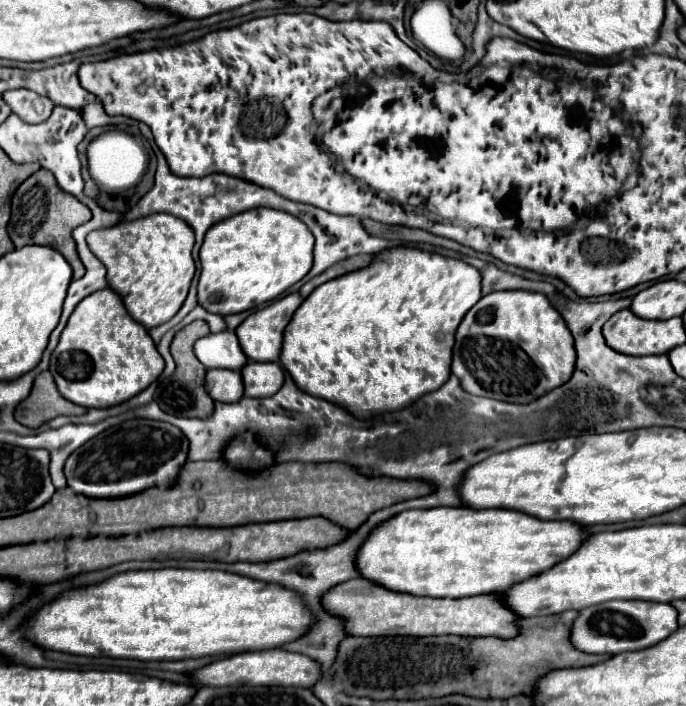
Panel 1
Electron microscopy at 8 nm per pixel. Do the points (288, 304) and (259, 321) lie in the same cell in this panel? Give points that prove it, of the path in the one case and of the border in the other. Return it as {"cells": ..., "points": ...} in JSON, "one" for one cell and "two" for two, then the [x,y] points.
{"cells":"one","points":[[273,311]]}

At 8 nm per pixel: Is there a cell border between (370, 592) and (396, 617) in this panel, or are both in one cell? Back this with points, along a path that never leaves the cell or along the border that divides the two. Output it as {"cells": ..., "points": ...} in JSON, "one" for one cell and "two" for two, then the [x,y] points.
{"cells":"one","points":[[393,620]]}

